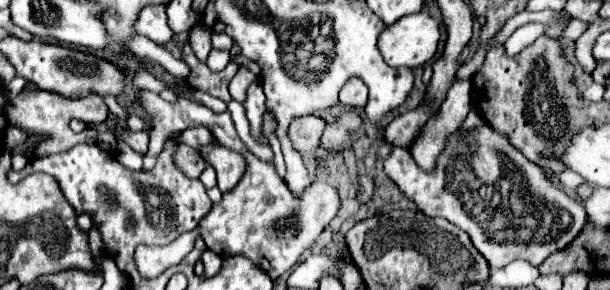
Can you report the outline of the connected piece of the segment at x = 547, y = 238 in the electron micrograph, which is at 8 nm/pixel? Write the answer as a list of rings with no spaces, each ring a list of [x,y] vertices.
[[[487,123],[473,133],[453,133],[445,151],[437,161],[433,173],[421,171],[411,159],[409,151],[403,147],[391,147],[391,155],[385,159],[385,173],[399,185],[399,189],[417,203],[417,207],[431,217],[445,217],[465,233],[469,233],[475,249],[489,261],[489,267],[505,267],[515,259],[525,259],[531,265],[541,265],[545,257],[559,249],[565,249],[569,241],[581,233],[587,223],[585,207],[567,197],[561,189],[553,187],[543,171],[533,165],[521,151],[509,145],[509,141],[495,133]]]

